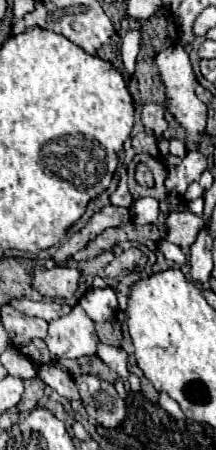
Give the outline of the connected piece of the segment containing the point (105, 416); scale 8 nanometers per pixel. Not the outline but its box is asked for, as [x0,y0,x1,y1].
[76,376,126,428]

